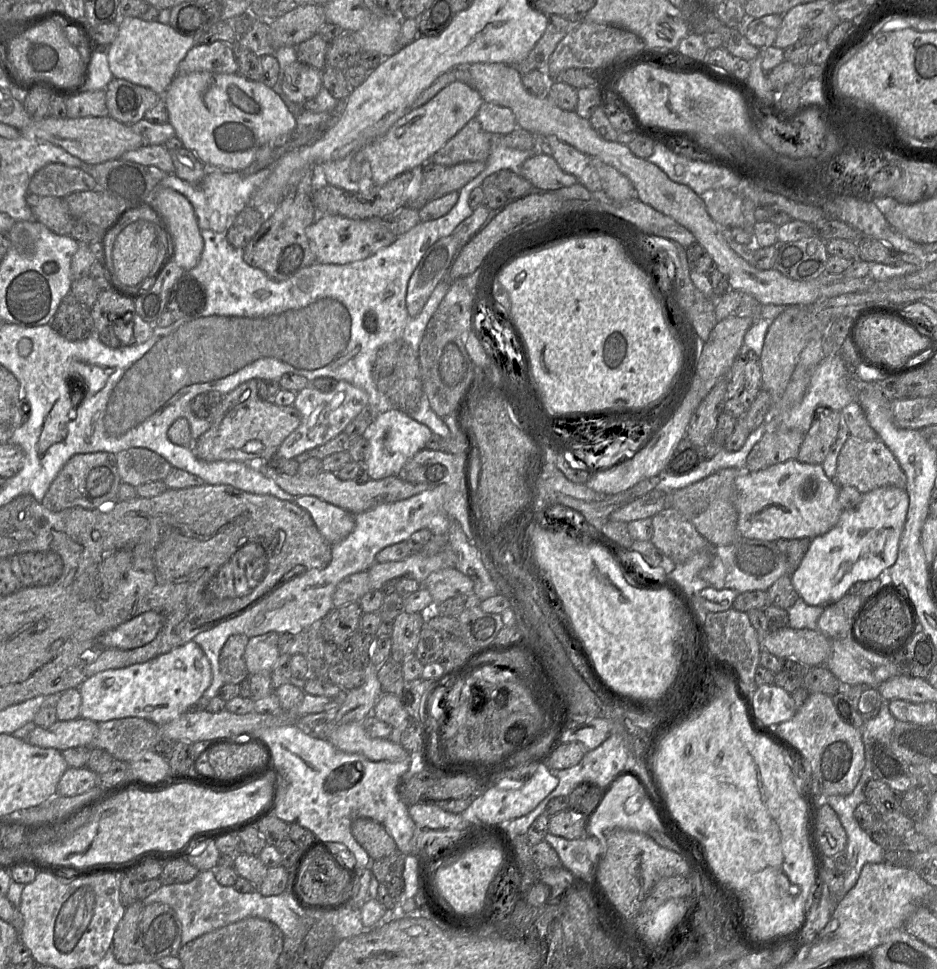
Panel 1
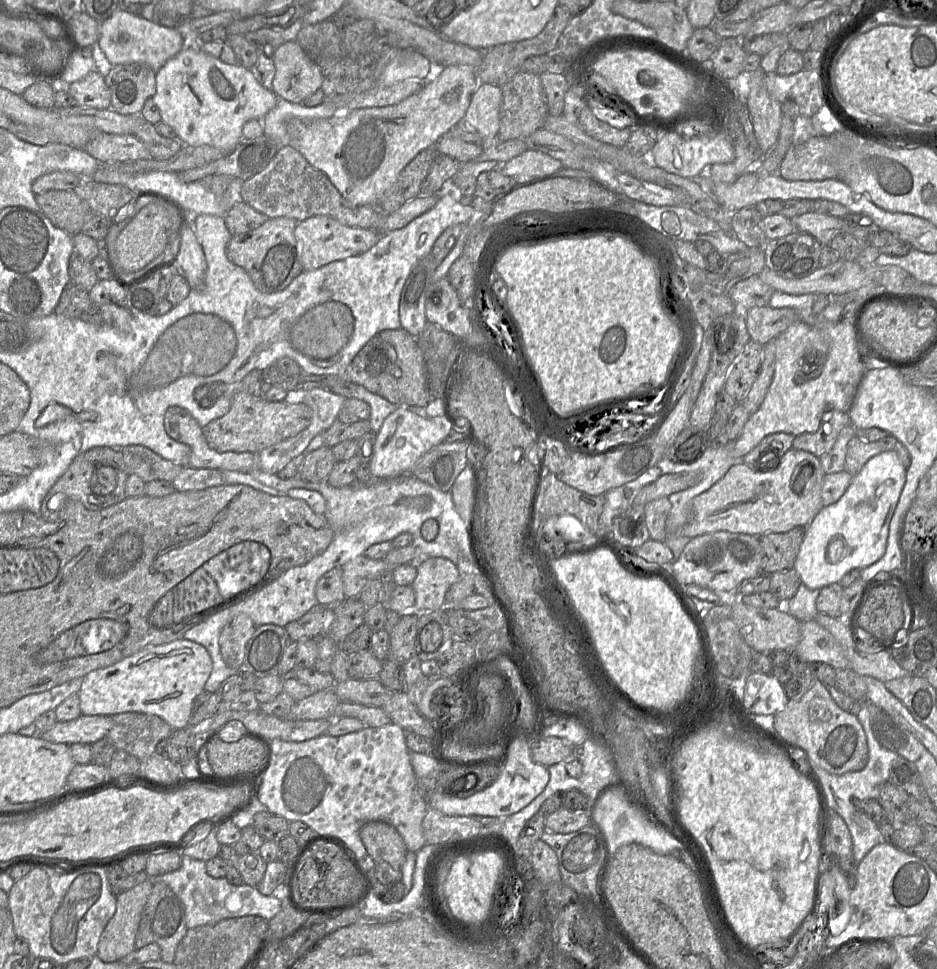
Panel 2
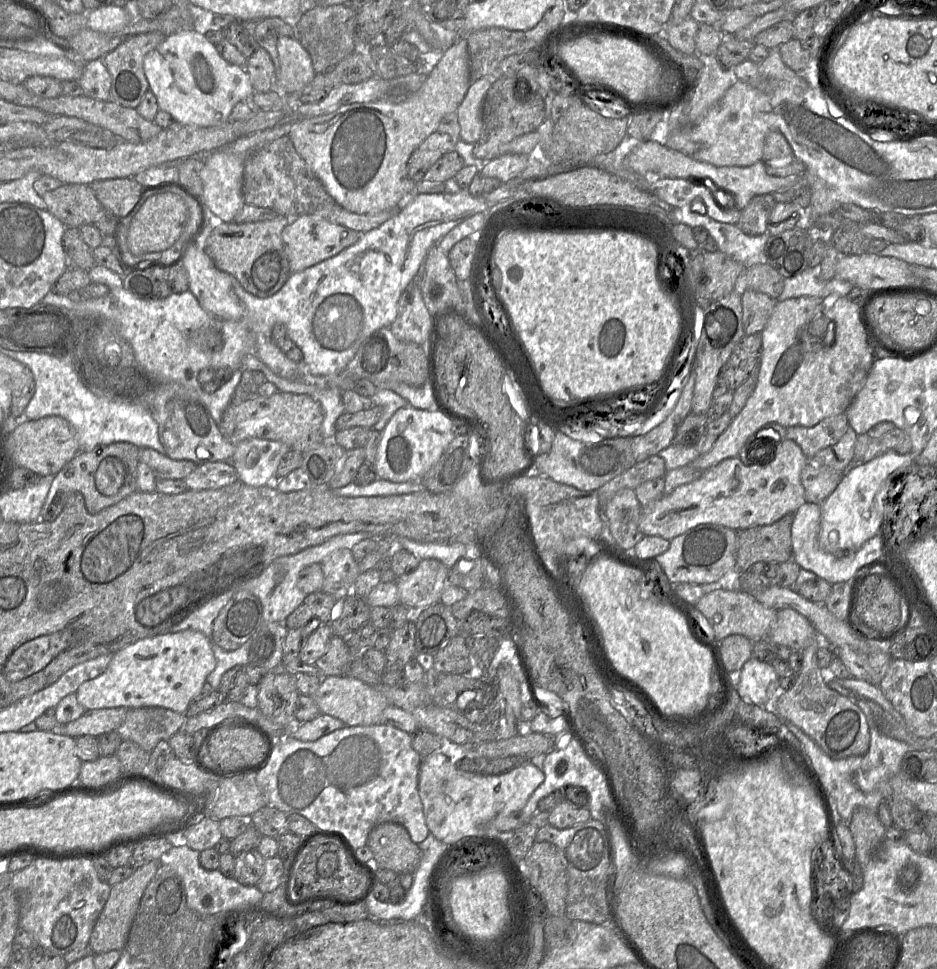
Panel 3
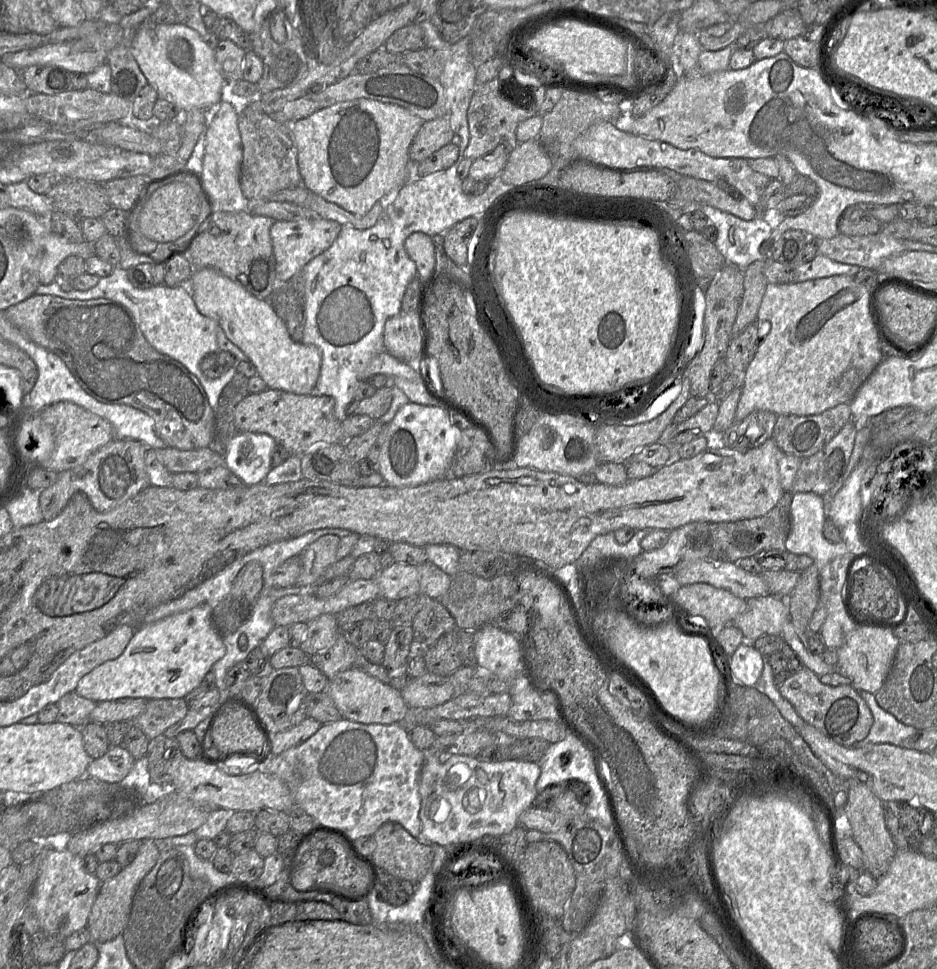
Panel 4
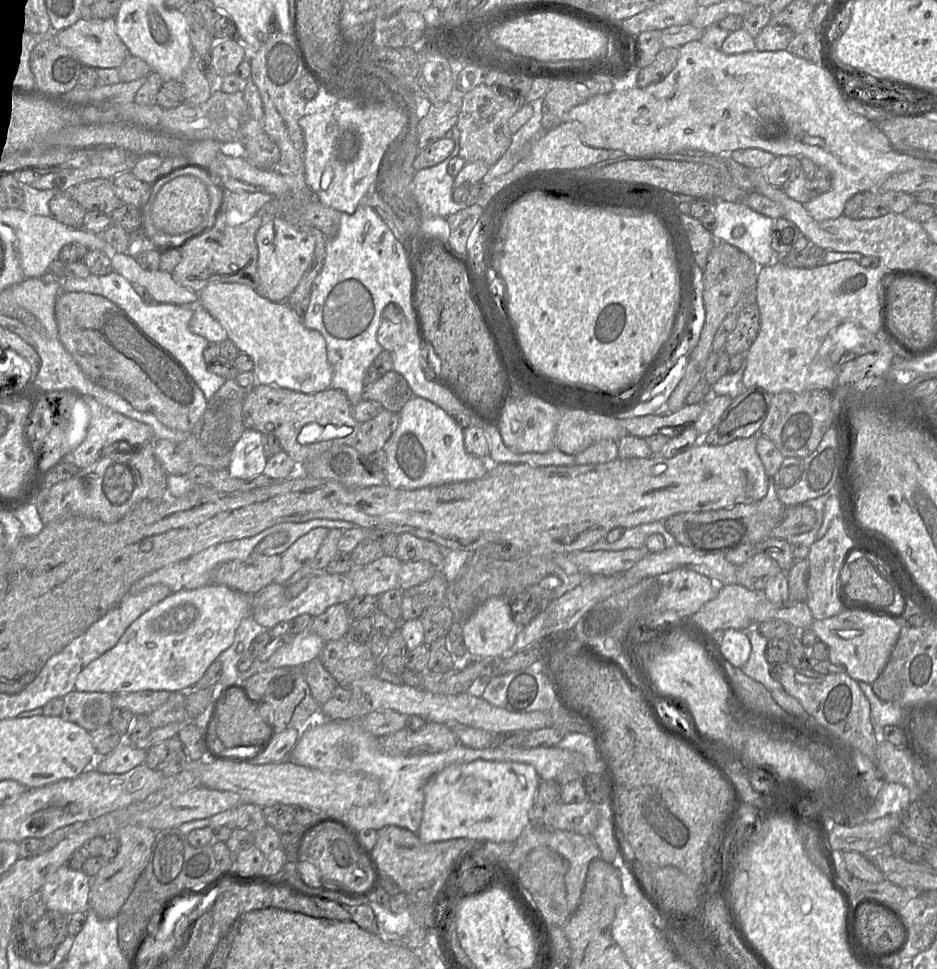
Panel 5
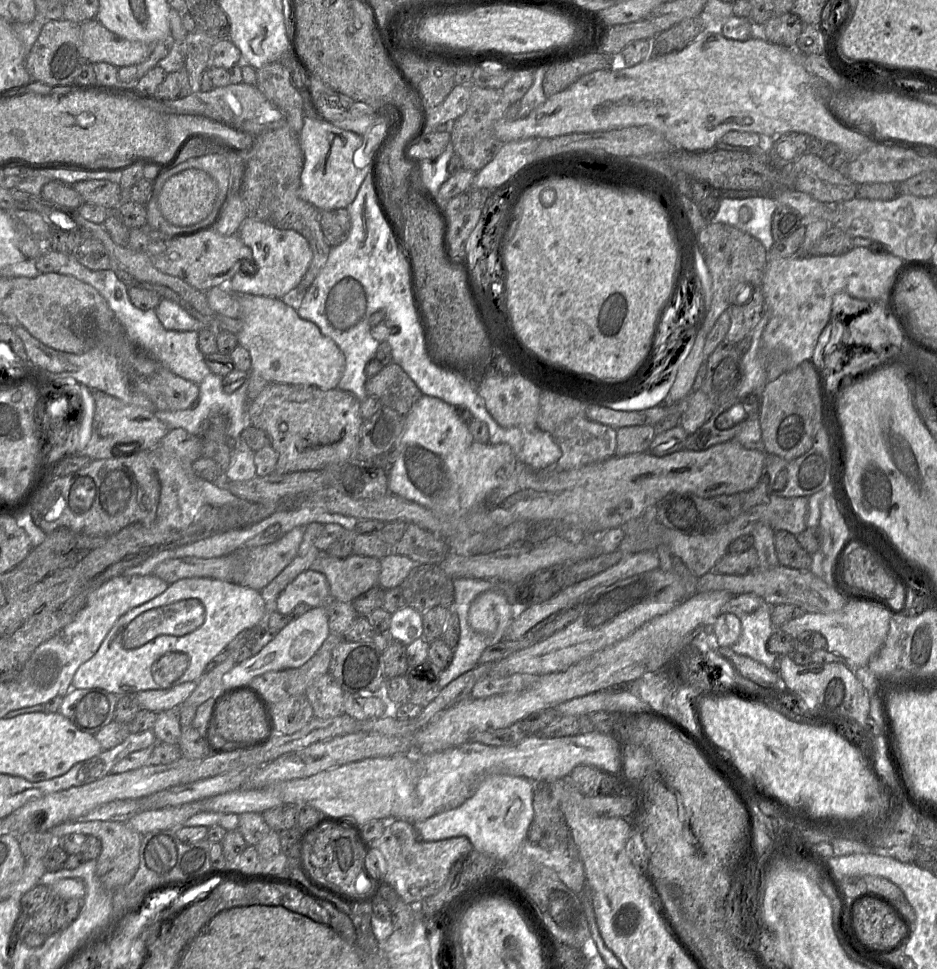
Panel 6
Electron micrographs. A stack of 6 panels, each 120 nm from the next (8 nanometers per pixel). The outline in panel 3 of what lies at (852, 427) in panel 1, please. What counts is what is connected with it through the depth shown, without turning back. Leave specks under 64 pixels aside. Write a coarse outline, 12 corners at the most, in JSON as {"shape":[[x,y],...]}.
{"shape":[[890,421],[857,436],[854,464],[887,451],[908,454],[911,438]]}

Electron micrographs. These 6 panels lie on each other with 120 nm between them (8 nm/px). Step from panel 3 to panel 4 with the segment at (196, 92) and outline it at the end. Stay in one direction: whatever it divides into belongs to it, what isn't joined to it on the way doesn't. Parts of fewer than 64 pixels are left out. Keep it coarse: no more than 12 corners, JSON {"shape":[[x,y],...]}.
{"shape":[[143,21],[131,53],[181,111],[212,112],[226,83],[193,29]]}

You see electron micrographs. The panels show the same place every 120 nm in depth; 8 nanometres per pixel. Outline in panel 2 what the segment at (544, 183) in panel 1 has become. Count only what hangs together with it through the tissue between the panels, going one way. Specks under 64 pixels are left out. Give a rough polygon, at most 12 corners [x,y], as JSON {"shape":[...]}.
{"shape":[[527,150],[500,166],[517,184],[546,178],[562,163]]}

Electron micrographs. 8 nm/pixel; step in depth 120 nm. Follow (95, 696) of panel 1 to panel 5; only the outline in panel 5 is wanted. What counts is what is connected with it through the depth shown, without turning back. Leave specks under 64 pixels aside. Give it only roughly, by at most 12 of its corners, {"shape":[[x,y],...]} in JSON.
{"shape":[[172,592],[74,690],[186,693],[231,646],[251,596]]}

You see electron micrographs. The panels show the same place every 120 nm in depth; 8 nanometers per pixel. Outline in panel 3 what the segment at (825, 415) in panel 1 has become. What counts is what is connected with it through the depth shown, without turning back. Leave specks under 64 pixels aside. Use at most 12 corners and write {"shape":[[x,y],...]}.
{"shape":[[846,413],[812,427],[786,428],[808,459],[836,444],[848,428]]}

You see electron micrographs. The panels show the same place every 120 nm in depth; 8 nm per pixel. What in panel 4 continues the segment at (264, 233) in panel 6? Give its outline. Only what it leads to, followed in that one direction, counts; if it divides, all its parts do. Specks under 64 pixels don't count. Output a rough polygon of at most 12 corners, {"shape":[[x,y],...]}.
{"shape":[[322,217],[270,229],[280,289],[326,251],[342,225]]}

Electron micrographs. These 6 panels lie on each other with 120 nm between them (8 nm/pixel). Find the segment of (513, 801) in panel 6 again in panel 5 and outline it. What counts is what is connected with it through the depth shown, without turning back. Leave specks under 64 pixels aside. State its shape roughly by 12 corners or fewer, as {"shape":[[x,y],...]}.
{"shape":[[523,762],[451,764],[417,835],[516,841],[540,784]]}

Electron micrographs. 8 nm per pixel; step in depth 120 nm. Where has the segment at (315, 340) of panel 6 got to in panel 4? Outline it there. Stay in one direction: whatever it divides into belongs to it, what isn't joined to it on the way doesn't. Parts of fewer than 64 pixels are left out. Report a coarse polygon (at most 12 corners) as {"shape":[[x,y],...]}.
{"shape":[[211,267],[187,283],[269,389],[314,394],[322,356]]}

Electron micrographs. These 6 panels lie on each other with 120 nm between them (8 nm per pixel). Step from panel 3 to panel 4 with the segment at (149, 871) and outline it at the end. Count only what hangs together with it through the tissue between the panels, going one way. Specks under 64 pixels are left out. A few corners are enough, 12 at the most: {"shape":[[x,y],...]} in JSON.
{"shape":[[141,840],[135,859],[101,881],[87,929],[94,943],[121,935],[136,889],[160,842]]}

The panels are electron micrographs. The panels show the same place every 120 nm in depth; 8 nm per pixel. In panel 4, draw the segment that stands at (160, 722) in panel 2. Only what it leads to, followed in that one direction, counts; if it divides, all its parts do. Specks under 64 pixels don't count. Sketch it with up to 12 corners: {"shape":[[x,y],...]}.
{"shape":[[184,698],[149,700],[131,724],[153,741],[182,720]]}

